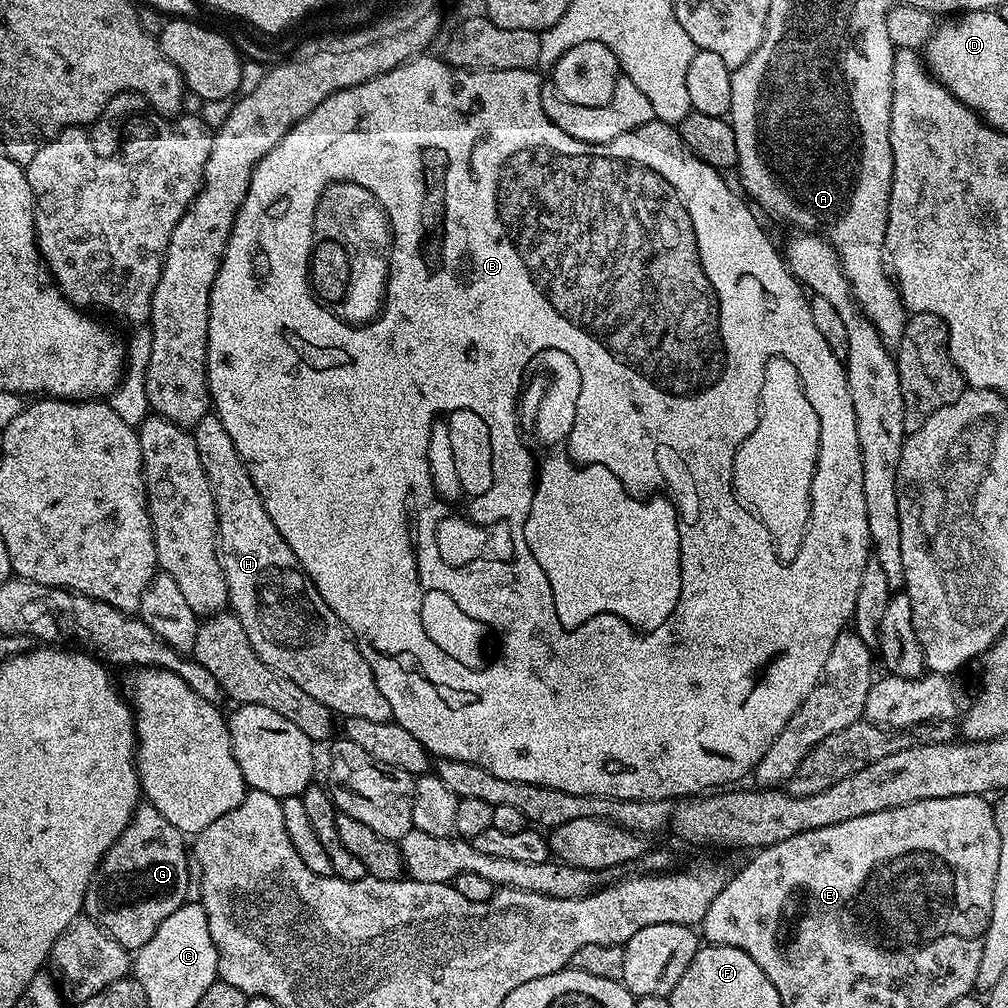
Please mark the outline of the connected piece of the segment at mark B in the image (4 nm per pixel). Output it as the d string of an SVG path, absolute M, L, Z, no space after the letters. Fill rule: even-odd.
M421 54L378 78L370 78L358 86L330 94L330 98L326 98L306 118L296 123L280 139L280 144L274 146L270 154L263 156L256 169L252 171L246 198L234 218L234 226L216 281L210 290L208 392L212 395L214 416L226 430L226 434L230 434L258 494L264 500L266 514L270 514L270 522L278 526L278 534L286 538L286 546L294 550L298 562L303 566L305 574L311 578L318 594L322 594L326 606L330 606L330 610L334 610L334 614L344 623L344 627L360 648L362 658L366 658L378 682L378 689L382 690L383 697L390 704L392 720L410 730L410 734L414 734L414 738L418 738L418 742L422 742L424 749L433 757L470 762L510 782L530 782L538 786L550 786L554 790L566 790L566 794L608 796L612 800L671 800L735 785L732 784L735 780L740 780L743 776L751 777L755 773L756 764L762 758L762 754L766 754L766 750L774 746L774 738L782 734L790 718L799 712L806 698L820 683L826 658L830 658L830 649L834 647L838 634L842 634L849 627L854 606L858 602L858 585L862 583L862 570L866 570L866 562L870 559L870 526L866 526L866 497L862 495L862 450L858 446L858 422L854 414L854 402L850 402L845 361L836 357L826 340L822 338L821 331L814 324L814 314L805 289L784 263L784 257L778 251L777 245L775 248L768 241L763 226L756 221L757 213L745 203L735 187L732 189L720 177L723 176L721 169L712 168L706 162L702 162L702 158L698 158L685 146L679 131L673 125L664 124L661 120L653 118L649 124L638 126L634 132L622 134L605 144L587 144L578 138L570 138L570 134L557 132L554 122L546 118L542 110L542 77L539 76L539 71L468 71L465 68L456 68L439 55L428 55ZM352 315L364 315L368 319L368 325L365 328L355 328L354 325L348 324L348 316ZM771 356L786 358L786 362L791 362L794 370L798 370L801 380L810 382L812 405L814 414L818 414L820 427L816 482L812 486L812 517L808 520L810 531L802 542L802 550L787 562L777 558L770 534L760 524L760 519L740 503L736 491L732 489L732 467L738 446L742 446L747 436L754 434L754 426L758 426L762 374ZM520 388L524 388L524 392L532 392L532 424L516 424L516 420L512 420L512 416L516 416L516 392L520 392ZM447 412L473 412L480 420L436 420ZM452 468L456 468L456 480L464 480L464 488L468 488L468 492L476 492L474 515L476 520L480 520L480 524L492 524L492 520L500 524L500 516L512 516L512 524L516 524L516 528L504 528L504 532L496 532L496 536L500 536L500 540L496 540L496 544L500 544L500 548L496 548L496 556L452 556ZM660 486L666 486L668 492L674 493L678 510L678 530L684 532L684 600L681 608L676 610L672 610L672 606L678 592L678 530L674 530L672 508L660 494ZM628 510L632 514L628 522L632 522L634 516L638 522L640 514L644 514L644 534L650 536L654 542L650 546L654 546L654 556L658 554L656 566L660 566L660 580L658 576L636 582L620 580L624 578L622 572L614 572L614 568L610 568L618 564L610 564L610 558L614 556L606 552L608 526L614 526L616 522L616 528L620 528L620 520L616 514L628 514ZM524 524L532 524L531 532L524 532Z

